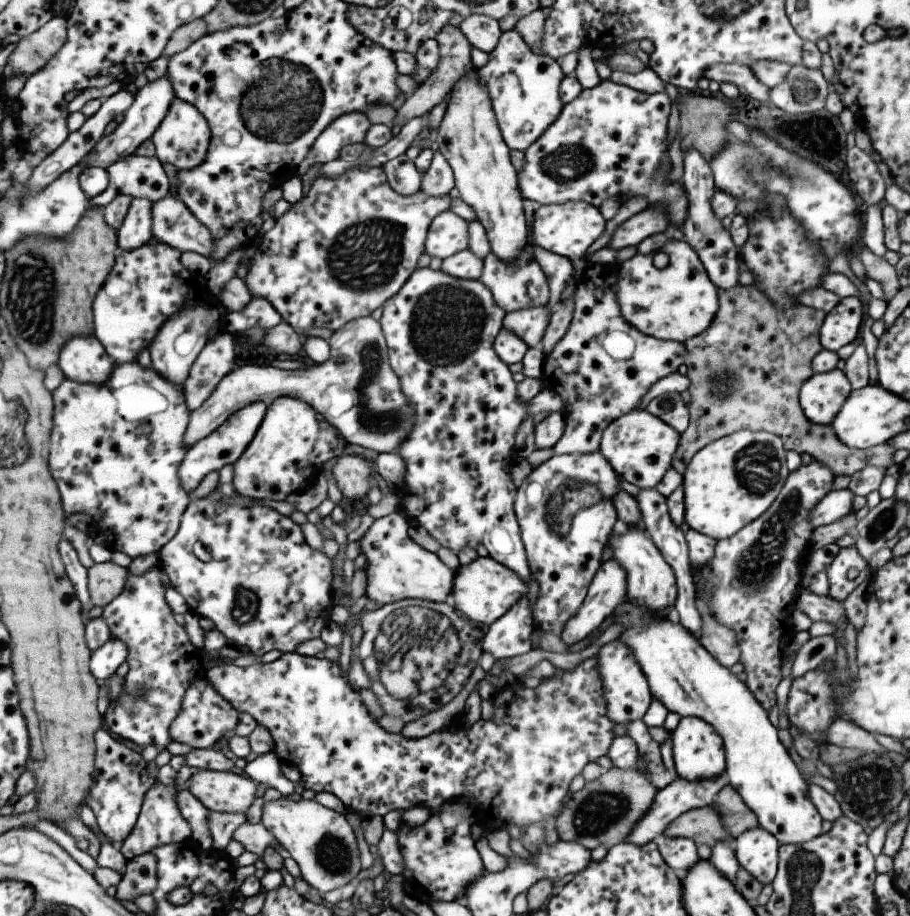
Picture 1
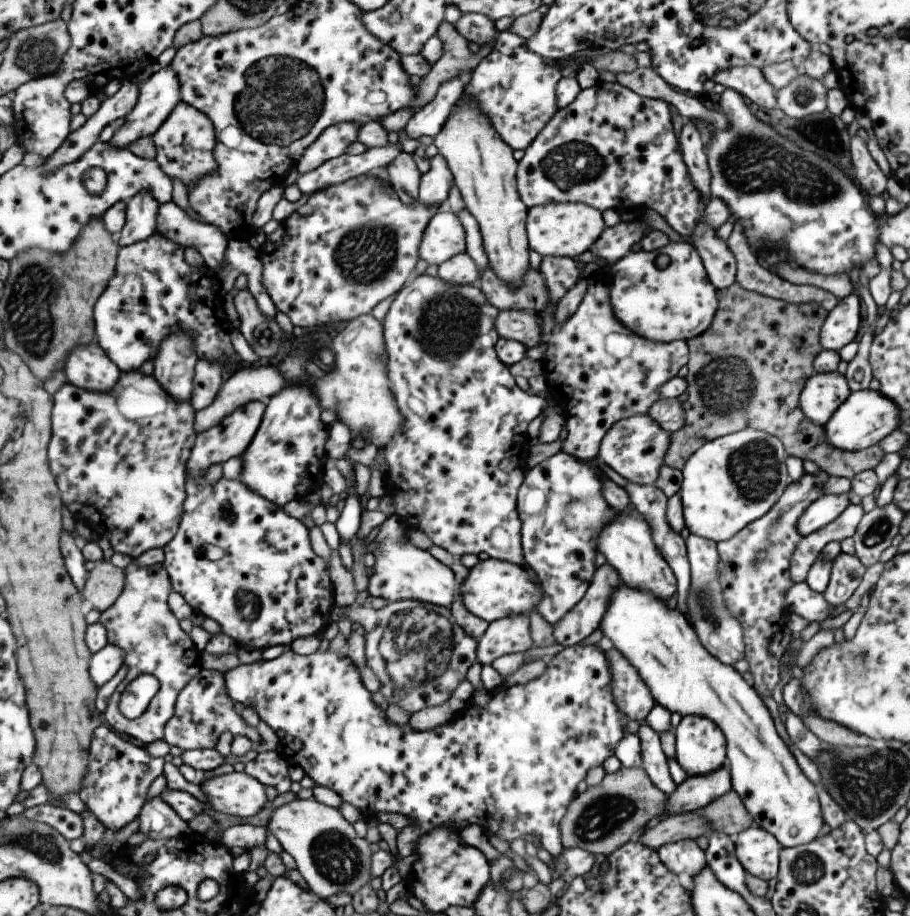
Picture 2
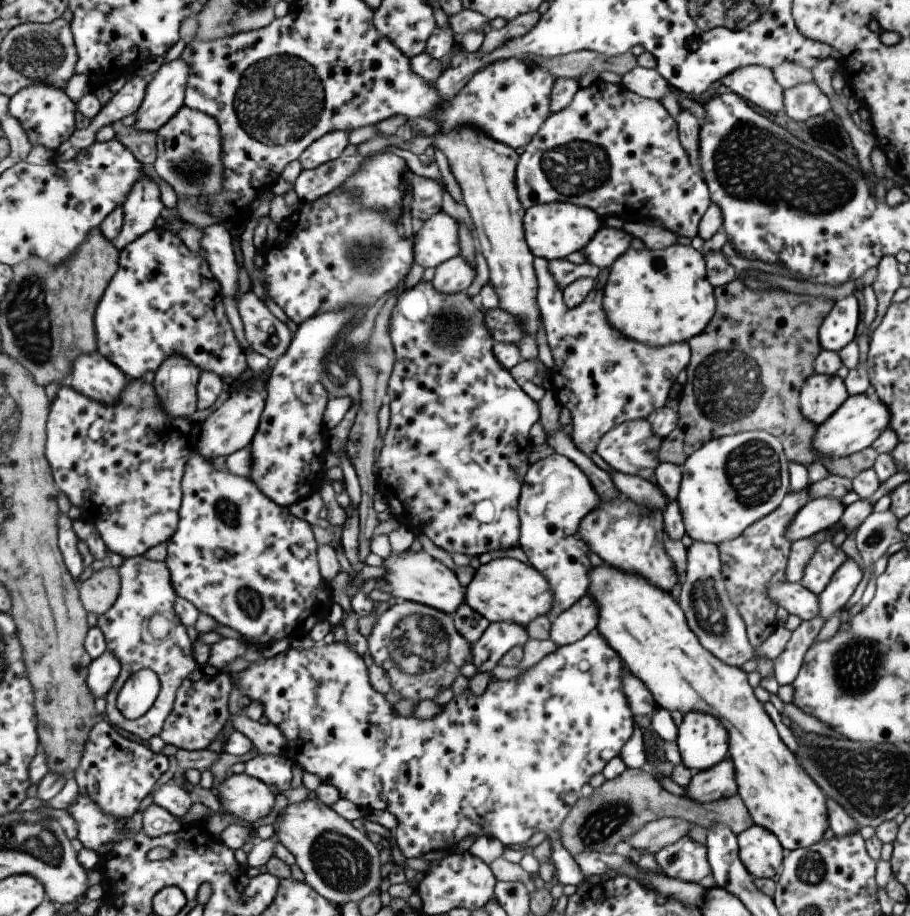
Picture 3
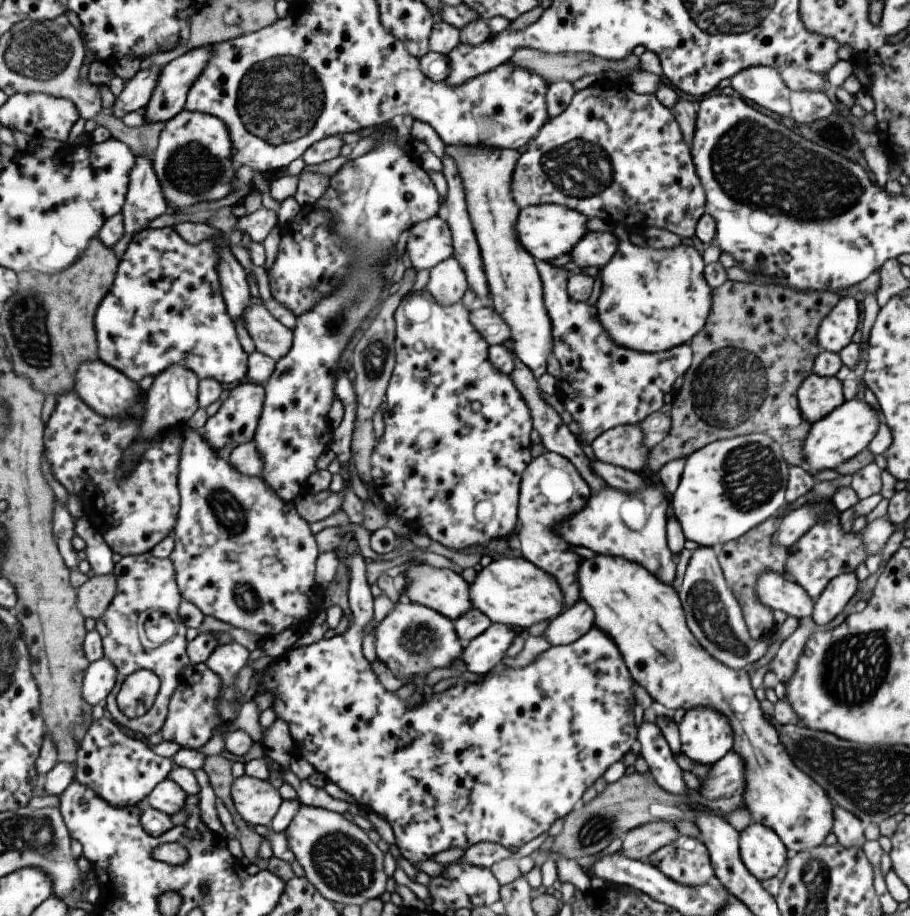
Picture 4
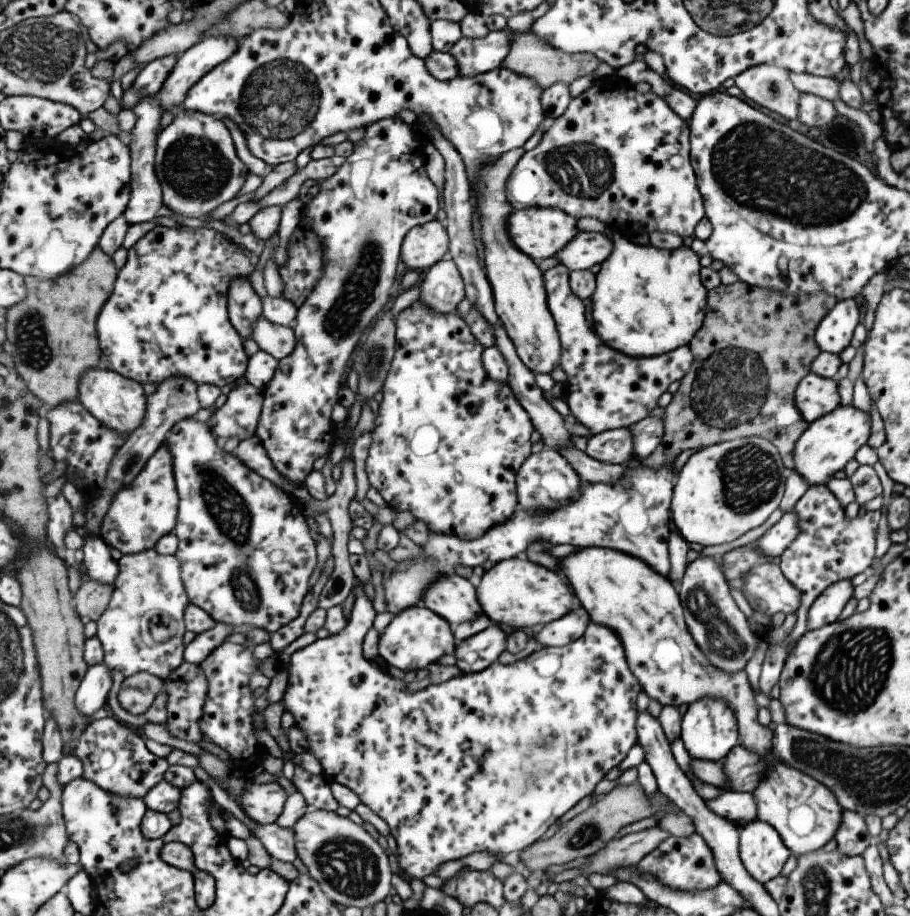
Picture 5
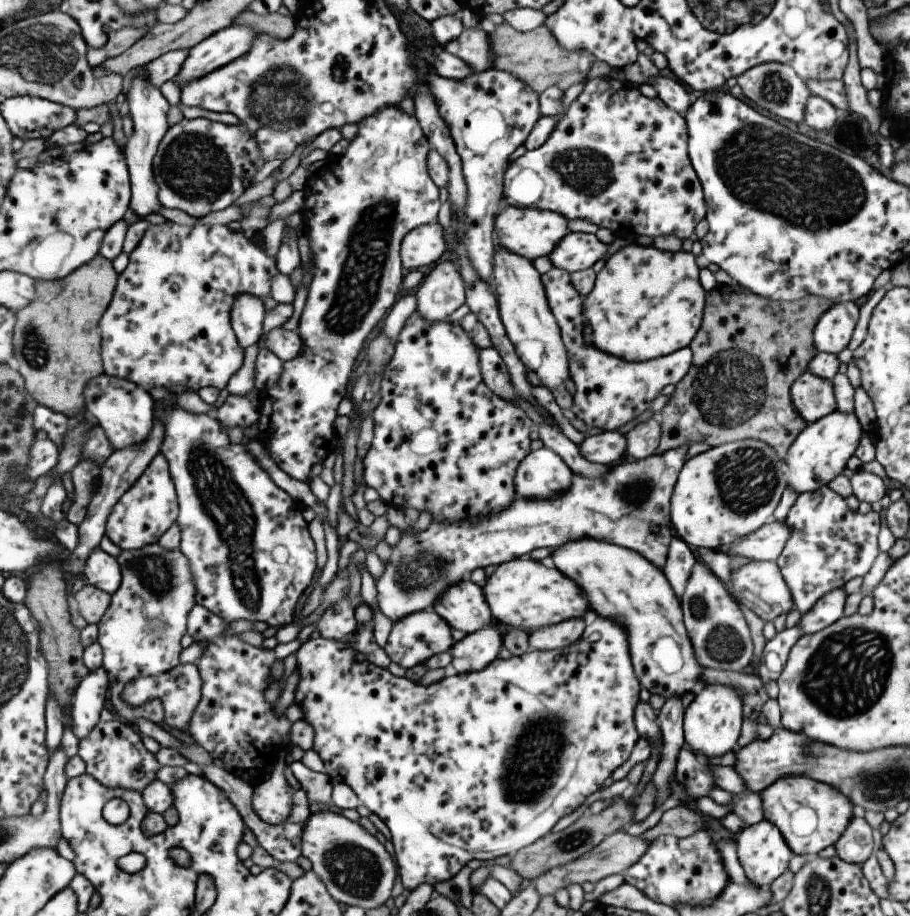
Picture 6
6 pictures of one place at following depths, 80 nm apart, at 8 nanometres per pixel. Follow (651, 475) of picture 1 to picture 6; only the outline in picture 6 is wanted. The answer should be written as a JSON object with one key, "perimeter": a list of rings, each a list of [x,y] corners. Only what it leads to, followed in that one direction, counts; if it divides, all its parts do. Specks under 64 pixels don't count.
{"perimeter":[[[621,430],[602,431],[584,438],[578,446],[583,458],[592,463],[611,466],[617,458],[623,459],[626,452],[626,440]]]}

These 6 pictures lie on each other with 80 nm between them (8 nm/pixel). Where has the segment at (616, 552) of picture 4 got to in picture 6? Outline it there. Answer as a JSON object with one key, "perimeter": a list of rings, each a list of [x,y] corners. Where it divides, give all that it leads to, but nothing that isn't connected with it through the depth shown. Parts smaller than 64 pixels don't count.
{"perimeter":[[[686,446],[665,451],[661,455],[649,455],[644,459],[610,466],[603,476],[588,479],[572,474],[570,487],[555,497],[545,499],[525,499],[515,496],[514,501],[498,513],[490,513],[482,517],[465,519],[454,523],[438,523],[431,521],[426,530],[415,535],[400,535],[400,541],[392,548],[384,571],[375,581],[376,601],[379,610],[393,623],[402,616],[412,612],[432,608],[434,600],[445,587],[461,581],[461,578],[474,568],[499,566],[501,563],[527,556],[535,548],[553,548],[564,545],[567,541],[593,539],[623,547],[639,556],[644,556],[653,566],[663,568],[666,561],[668,544],[673,536],[673,528],[669,518],[670,496],[680,466],[685,462]]]}

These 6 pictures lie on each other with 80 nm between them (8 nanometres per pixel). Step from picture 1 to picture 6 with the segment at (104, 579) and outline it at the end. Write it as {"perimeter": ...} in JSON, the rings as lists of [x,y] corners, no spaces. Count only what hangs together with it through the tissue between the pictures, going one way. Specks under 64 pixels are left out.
{"perimeter":[[[86,583],[75,594],[75,599],[78,602],[78,612],[87,624],[95,623],[99,626],[104,612],[111,606],[111,595],[91,583]]]}

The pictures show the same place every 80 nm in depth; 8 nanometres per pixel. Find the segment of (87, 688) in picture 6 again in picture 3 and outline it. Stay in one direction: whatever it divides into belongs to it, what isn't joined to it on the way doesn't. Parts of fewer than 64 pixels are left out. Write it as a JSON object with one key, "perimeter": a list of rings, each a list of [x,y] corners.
{"perimeter":[[[107,650],[89,665],[88,684],[96,698],[106,696],[120,671],[118,658]]]}

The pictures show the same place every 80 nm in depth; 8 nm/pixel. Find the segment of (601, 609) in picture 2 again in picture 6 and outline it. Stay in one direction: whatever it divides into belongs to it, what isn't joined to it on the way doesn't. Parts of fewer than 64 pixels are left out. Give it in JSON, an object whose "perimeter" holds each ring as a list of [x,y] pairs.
{"perimeter":[[[577,617],[535,629],[528,635],[529,649],[550,651],[565,648],[582,635],[584,628],[585,622],[581,617]]]}

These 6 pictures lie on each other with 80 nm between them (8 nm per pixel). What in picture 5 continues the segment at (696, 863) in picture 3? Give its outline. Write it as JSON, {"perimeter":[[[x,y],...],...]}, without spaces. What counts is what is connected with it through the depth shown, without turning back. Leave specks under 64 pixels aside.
{"perimeter":[[[695,832],[686,837],[668,836],[639,860],[636,867],[640,873],[652,874],[662,885],[678,891],[702,891],[715,887],[721,881],[713,864],[712,852]]]}

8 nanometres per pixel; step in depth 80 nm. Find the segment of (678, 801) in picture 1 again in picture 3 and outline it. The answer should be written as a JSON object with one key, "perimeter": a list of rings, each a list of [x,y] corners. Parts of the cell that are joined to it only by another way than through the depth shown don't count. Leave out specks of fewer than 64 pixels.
{"perimeter":[[[726,756],[720,763],[714,764],[704,771],[692,773],[689,783],[685,787],[687,797],[696,803],[708,803],[720,798],[730,797],[737,792],[734,779],[734,768],[731,759]]]}

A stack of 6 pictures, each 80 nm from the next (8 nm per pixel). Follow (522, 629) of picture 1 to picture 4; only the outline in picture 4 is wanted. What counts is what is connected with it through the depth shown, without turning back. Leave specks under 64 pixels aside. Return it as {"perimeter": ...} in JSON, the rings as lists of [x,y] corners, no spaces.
{"perimeter":[[[491,623],[464,647],[460,660],[467,671],[485,675],[505,657],[506,648],[517,634],[507,625]]]}

